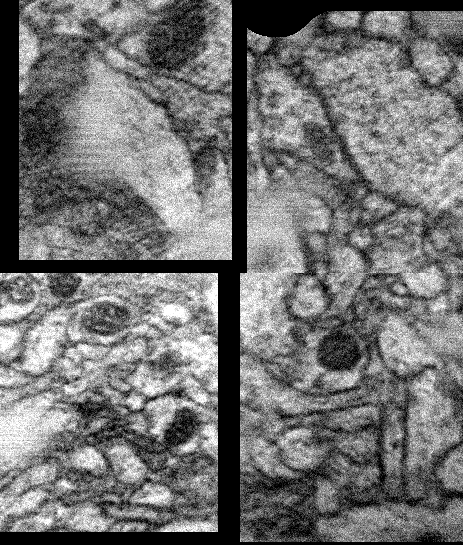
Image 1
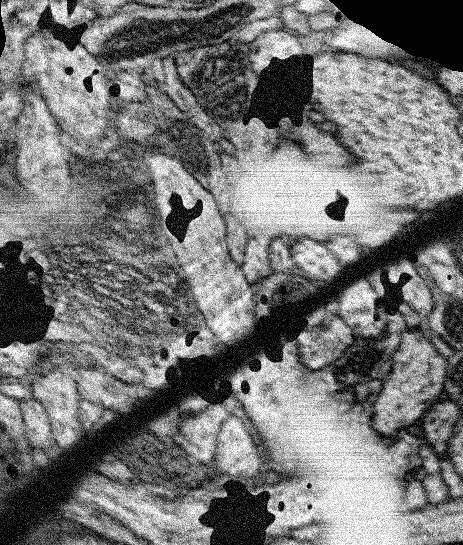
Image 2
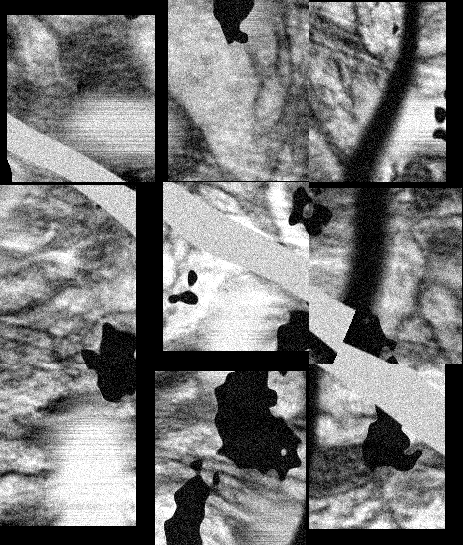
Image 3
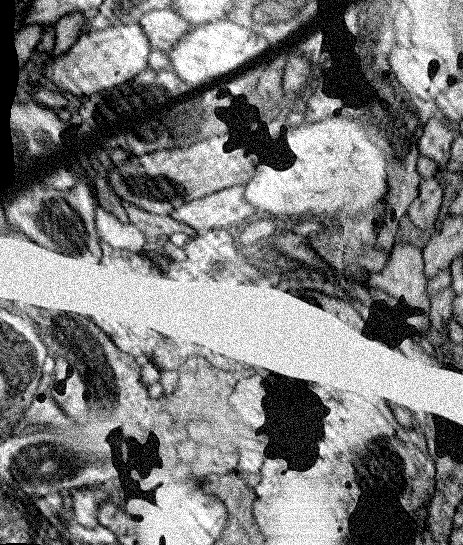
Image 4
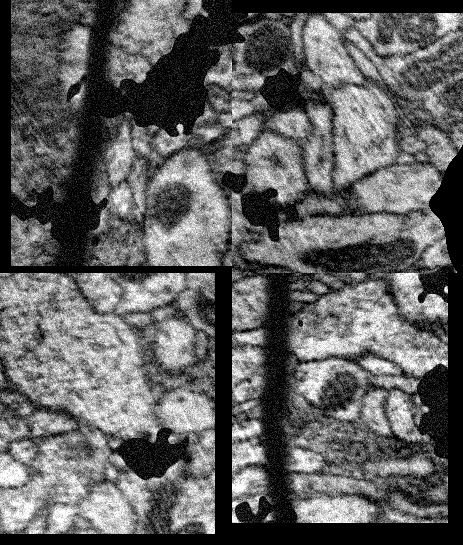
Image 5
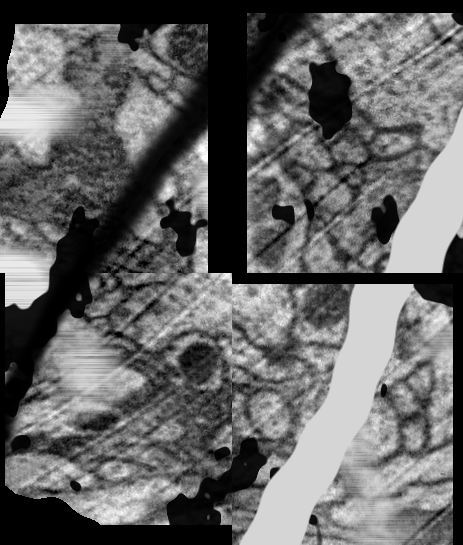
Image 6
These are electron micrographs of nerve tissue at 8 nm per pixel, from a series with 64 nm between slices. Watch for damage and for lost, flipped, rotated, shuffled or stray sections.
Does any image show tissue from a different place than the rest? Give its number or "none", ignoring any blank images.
4

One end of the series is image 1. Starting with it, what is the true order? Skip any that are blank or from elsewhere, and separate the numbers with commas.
1, 5, 6, 3, 2

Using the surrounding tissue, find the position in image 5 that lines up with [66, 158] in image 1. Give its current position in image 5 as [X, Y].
[47, 134]

